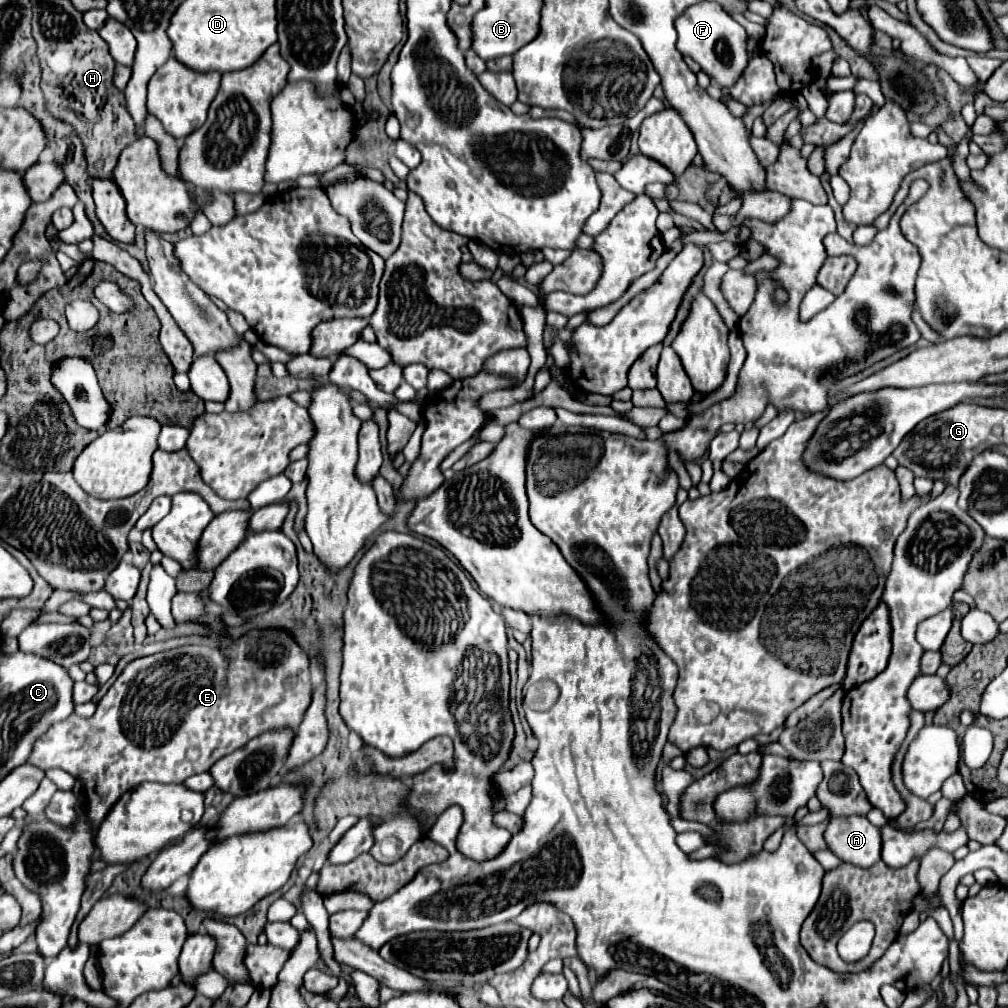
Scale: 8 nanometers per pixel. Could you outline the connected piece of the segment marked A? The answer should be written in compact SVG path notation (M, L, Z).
M866 816L830 818L826 826L826 844L842 860L868 868L880 860L880 828L872 826Z

